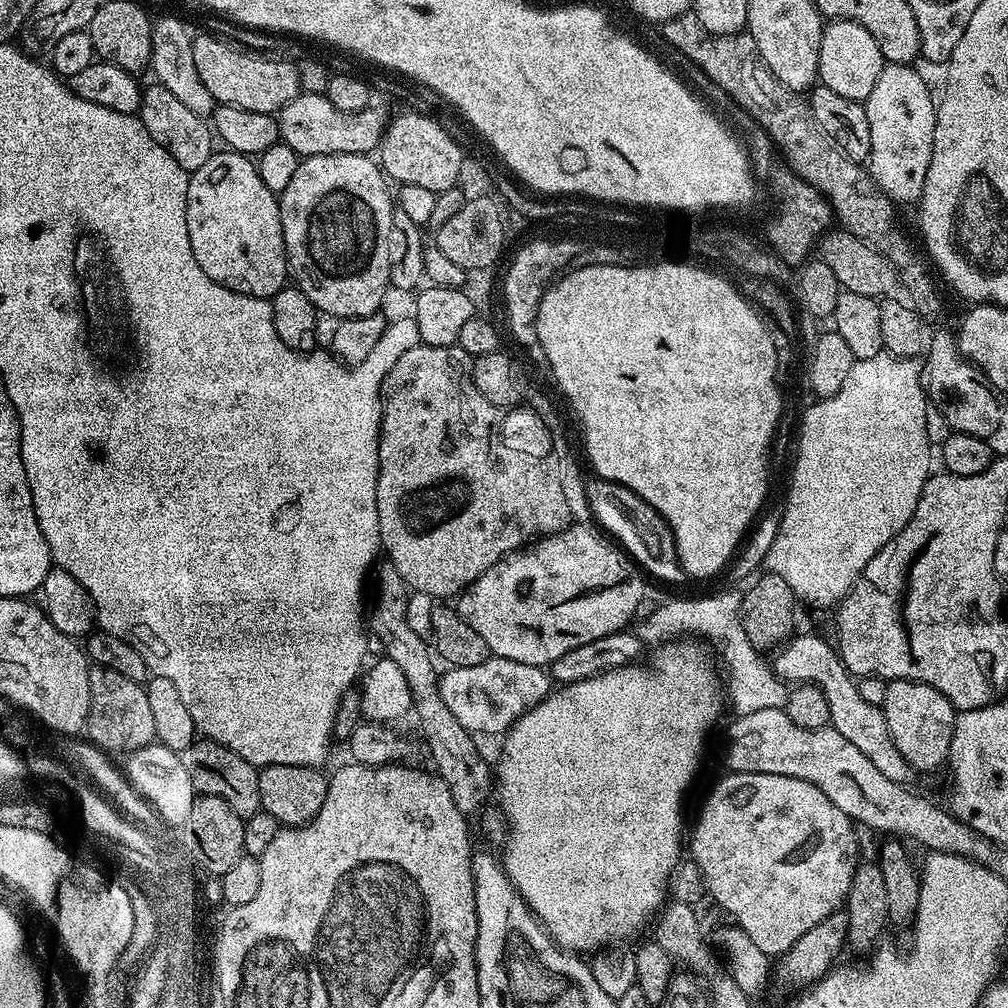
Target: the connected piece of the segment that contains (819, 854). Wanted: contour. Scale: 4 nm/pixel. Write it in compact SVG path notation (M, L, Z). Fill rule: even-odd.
M729 771L728 776L724 776L712 788L712 793L704 800L704 805L700 808L700 817L696 820L696 829L691 829L692 854L691 859L696 862L704 876L707 895L713 900L722 911L728 916L733 916L735 923L743 932L750 934L750 942L762 950L762 954L769 958L779 958L783 956L806 930L810 930L818 922L822 922L832 912L841 911L842 905L848 899L848 891L852 885L852 879L856 873L858 857L856 857L856 832L853 821L849 820L818 786L806 782L802 778L790 778L782 774L762 774L761 772L734 772Z

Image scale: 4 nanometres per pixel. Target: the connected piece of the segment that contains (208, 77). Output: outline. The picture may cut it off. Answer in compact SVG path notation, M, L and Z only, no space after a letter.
M192 36L195 69L203 85L213 95L215 103L236 104L242 110L279 113L280 109L301 93L299 74L295 63L271 60L268 56L251 56L231 48L224 40L212 36Z

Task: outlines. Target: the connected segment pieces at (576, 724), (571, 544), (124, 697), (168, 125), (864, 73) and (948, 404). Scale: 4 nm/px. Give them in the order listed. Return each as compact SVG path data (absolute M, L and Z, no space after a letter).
M684 642L661 643L653 651L657 652L652 656L652 668L647 668L641 662L633 662L600 676L591 676L582 682L557 687L529 712L523 712L503 737L504 749L500 752L500 761L494 764L494 792L500 795L498 805L508 819L508 836L502 845L502 867L544 931L569 953L596 954L608 950L606 948L611 944L628 940L638 935L648 923L651 925L657 913L665 907L664 895L665 898L669 895L672 873L681 863L680 839L686 836L684 799L700 772L700 763L704 760L704 743L712 727L719 722L724 706L726 710L726 692L722 687L721 673L719 676L712 669L711 662L704 660L703 650L696 644L680 643Z
M573 523L560 532L555 532L553 536L533 539L527 546L517 548L515 552L509 552L504 559L494 562L490 570L483 572L460 593L454 607L463 620L470 622L470 626L474 626L474 631L486 642L491 655L510 658L514 662L526 662L530 666L547 666L554 662L554 658L562 658L562 654L574 650L574 646L586 646L586 642L594 642L594 638L606 638L606 634L625 631L633 623L638 610L638 602L641 602L646 595L644 580L640 577L641 569L615 543L607 544L608 540L599 531L591 532L590 529L591 527L583 524Z
M93 667L88 673L90 678L90 706L88 707L88 723L91 743L108 754L137 752L142 746L153 743L154 717L150 711L150 702L146 702L144 684L130 682L130 678L122 678L109 668Z
M157 82L151 84L149 88L147 85L140 94L138 115L142 126L146 126L146 130L150 130L150 138L154 138L154 142L158 142L158 146L165 148L170 154L170 158L174 158L174 162L178 162L178 166L182 166L184 172L194 173L202 166L206 166L206 162L212 157L214 151L213 129L209 127L204 118L194 114L185 103L178 102L178 99L170 94L166 86Z
M833 20L825 27L820 43L820 75L819 83L823 87L842 94L842 98L859 100L868 99L870 90L874 90L874 82L878 82L878 74L882 74L886 61L874 34L861 24L852 20Z
M933 331L932 344L922 360L922 379L931 407L940 411L941 418L949 424L947 427L951 431L992 438L999 430L1000 419L1004 416L1000 409L1001 397L986 374L960 355L953 333Z

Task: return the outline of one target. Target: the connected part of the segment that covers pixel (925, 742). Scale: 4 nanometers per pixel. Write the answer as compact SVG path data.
M890 680L883 687L886 726L898 754L917 773L932 772L939 764L943 765L948 758L957 709L934 686L919 684L917 680Z

